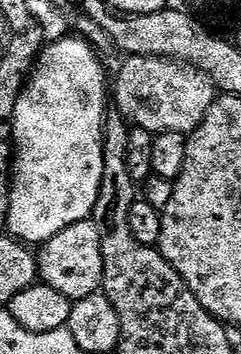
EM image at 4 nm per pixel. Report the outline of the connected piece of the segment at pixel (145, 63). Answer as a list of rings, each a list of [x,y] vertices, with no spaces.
[[[129,55],[124,61],[116,71],[116,83],[114,79],[115,110],[119,111],[132,127],[140,127],[153,137],[162,133],[182,133],[187,136],[196,130],[197,125],[206,117],[210,105],[218,97],[212,82],[187,65],[150,56]]]

